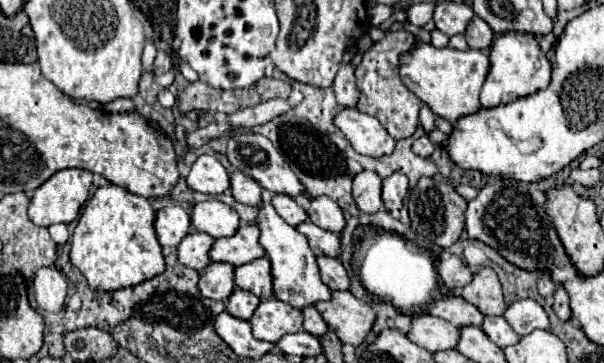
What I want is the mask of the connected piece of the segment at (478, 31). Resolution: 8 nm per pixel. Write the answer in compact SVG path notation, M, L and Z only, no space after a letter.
M474 18L470 22L470 26L466 28L464 36L466 36L466 40L468 40L472 50L484 50L484 48L492 46L494 32L492 32L492 28L482 18Z

